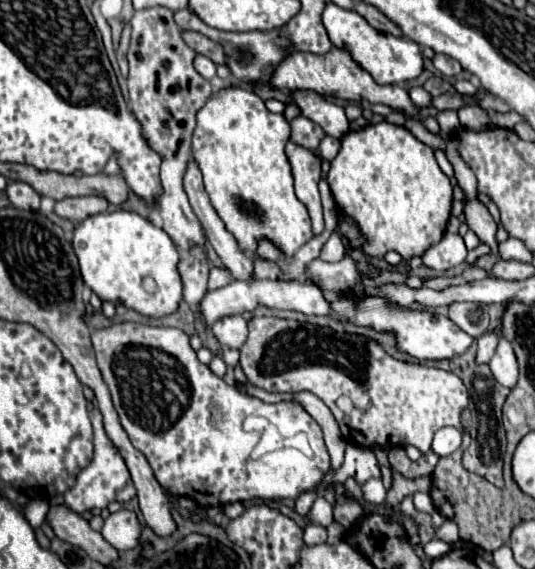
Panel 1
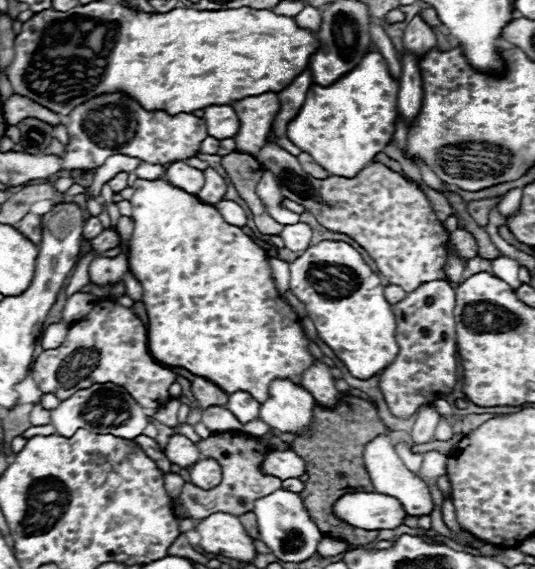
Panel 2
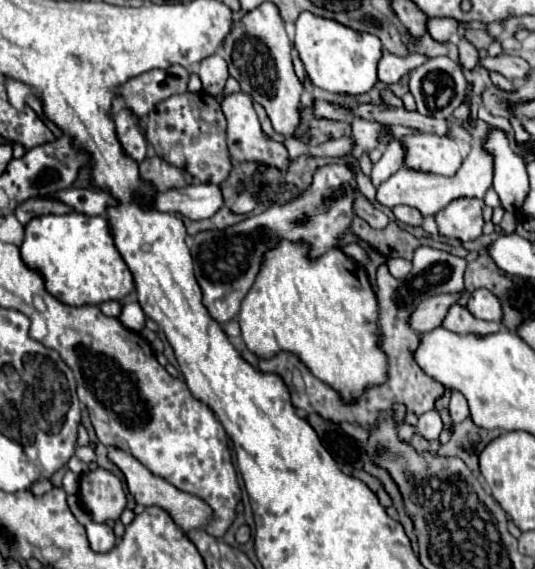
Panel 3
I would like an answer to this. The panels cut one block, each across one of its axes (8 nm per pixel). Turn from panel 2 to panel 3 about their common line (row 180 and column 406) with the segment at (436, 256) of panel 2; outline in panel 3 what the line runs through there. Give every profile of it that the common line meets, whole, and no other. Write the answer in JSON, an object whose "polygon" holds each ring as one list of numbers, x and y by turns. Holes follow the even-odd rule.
{"polygon":[[420,246,414,252,414,268,410,272,410,278,396,280,388,272,386,262,378,266,378,272,376,272,378,338,380,338,380,348,388,358,388,380,384,384,366,386,362,396,356,398,354,402,344,402,332,386,314,378,312,372,302,364,302,360,292,352,280,352,280,354,276,354,268,360,260,360,258,368,262,372,276,372,284,378,286,386,290,388,292,402,298,410,304,410,306,414,316,412,316,414,320,414,322,418,326,418,334,424,348,422,348,424,358,424,364,430,372,430,378,422,378,416,384,410,390,410,394,404,404,404,406,410,414,412,416,416,422,416,424,412,436,410,434,404,444,394,444,386,440,382,436,382,434,378,430,378,428,374,424,374,422,368,414,360,414,350,420,346,420,336,418,336,418,332,414,332,410,328,410,316,426,294,440,294,444,290,464,290,464,280,462,280,464,278,464,268,466,268,464,258,456,258,448,252,434,250,434,248,428,248,428,246],[294,368,300,372,300,376,304,380,304,390,302,392,298,392,298,390,294,390,294,386,290,386]]}

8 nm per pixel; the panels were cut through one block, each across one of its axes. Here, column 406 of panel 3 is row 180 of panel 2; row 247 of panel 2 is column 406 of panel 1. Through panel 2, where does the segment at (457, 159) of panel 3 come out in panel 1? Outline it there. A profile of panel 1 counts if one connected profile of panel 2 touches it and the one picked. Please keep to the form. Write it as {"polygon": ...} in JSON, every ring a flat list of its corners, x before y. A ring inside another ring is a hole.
{"polygon":[[380,122,342,136,342,148,332,160,328,184,336,200,336,208,350,216,364,234,366,244,362,250,368,256,382,258,388,250,396,250,404,260,410,260,412,256,422,256,446,230,452,206,452,184,440,170,432,148,414,138,404,126]]}

